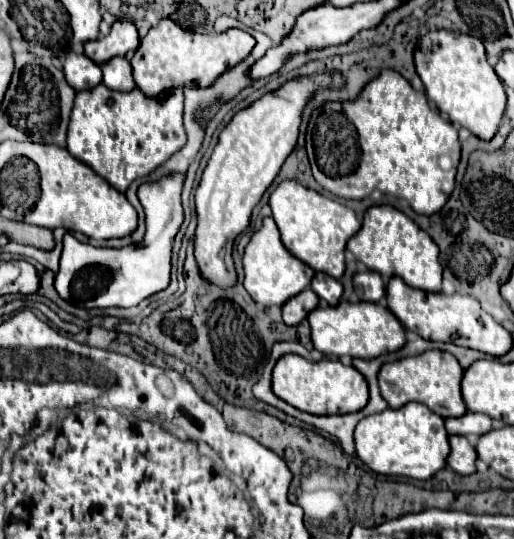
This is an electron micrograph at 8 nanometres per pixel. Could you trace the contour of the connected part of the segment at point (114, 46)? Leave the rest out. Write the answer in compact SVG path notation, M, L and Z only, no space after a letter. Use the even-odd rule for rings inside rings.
M116 20L108 36L84 44L86 56L92 58L96 64L104 64L108 62L108 58L114 58L116 54L124 56L128 50L136 48L138 48L138 30L130 20Z

